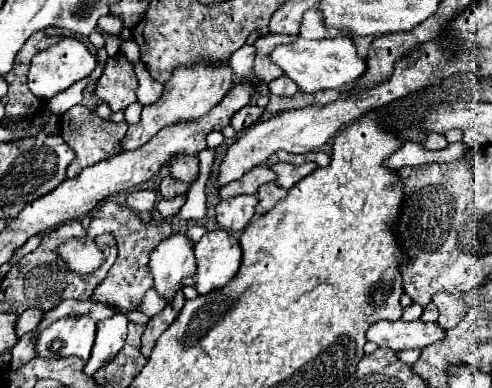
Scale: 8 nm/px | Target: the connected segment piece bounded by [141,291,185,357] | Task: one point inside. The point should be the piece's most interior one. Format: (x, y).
(158, 324)

